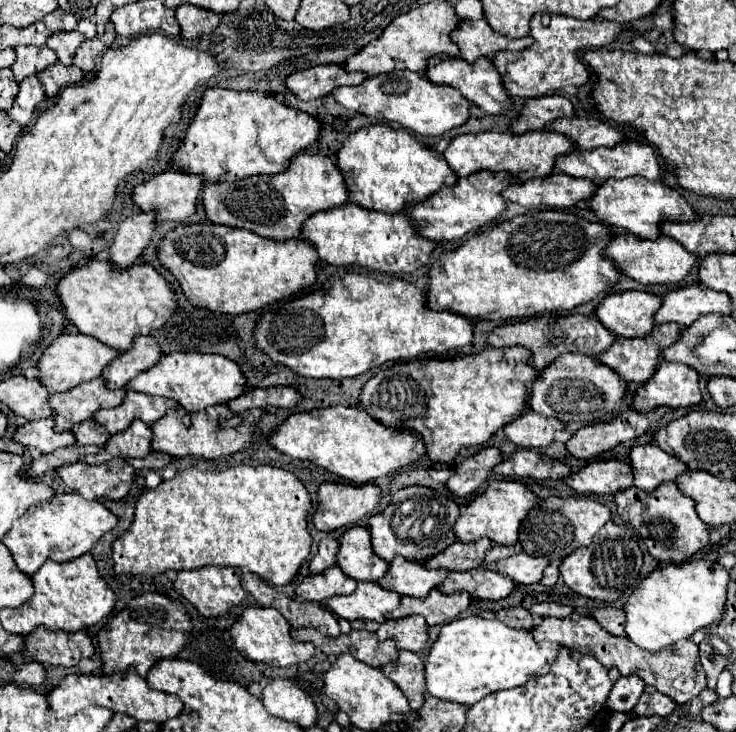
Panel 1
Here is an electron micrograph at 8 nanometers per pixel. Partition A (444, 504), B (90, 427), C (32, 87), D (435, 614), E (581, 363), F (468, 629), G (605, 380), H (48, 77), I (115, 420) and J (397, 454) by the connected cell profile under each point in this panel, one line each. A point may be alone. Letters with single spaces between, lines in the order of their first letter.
A
B
C
D
E G
F
H
I
J

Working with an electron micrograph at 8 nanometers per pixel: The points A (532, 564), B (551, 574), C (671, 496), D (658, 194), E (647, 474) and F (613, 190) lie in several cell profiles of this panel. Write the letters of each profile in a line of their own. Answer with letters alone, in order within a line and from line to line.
A
B
C
D F
E

